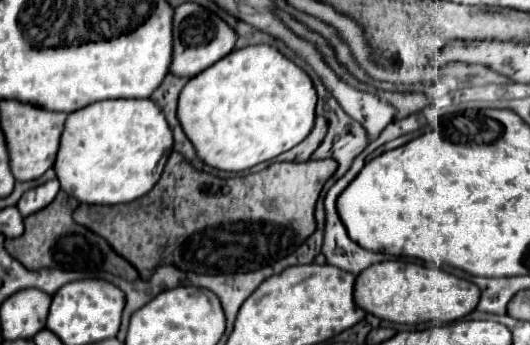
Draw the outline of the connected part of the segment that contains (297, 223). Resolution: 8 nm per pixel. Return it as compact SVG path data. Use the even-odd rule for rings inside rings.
M171 151L161 181L147 195L135 199L133 203L115 207L79 205L73 211L73 219L79 225L101 235L121 257L125 257L139 271L141 279L149 279L153 267L159 263L171 263L183 271L195 271L205 275L255 271L291 255L315 231L315 203L319 199L323 183L335 173L335 169L337 163L333 159L305 163L271 163L261 173L219 179L195 171L179 153Z

